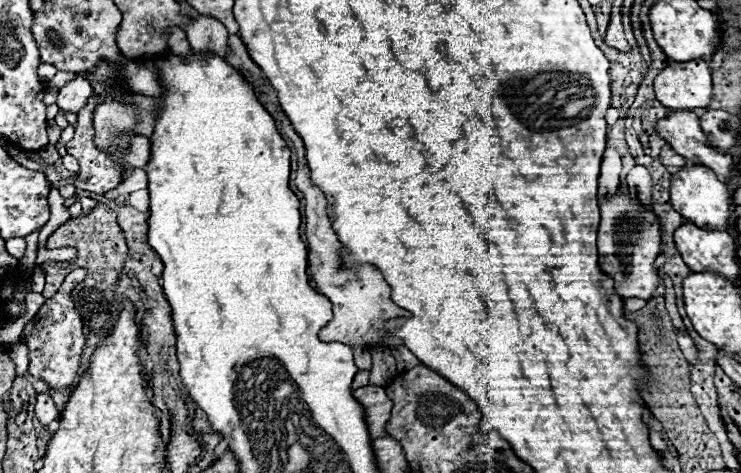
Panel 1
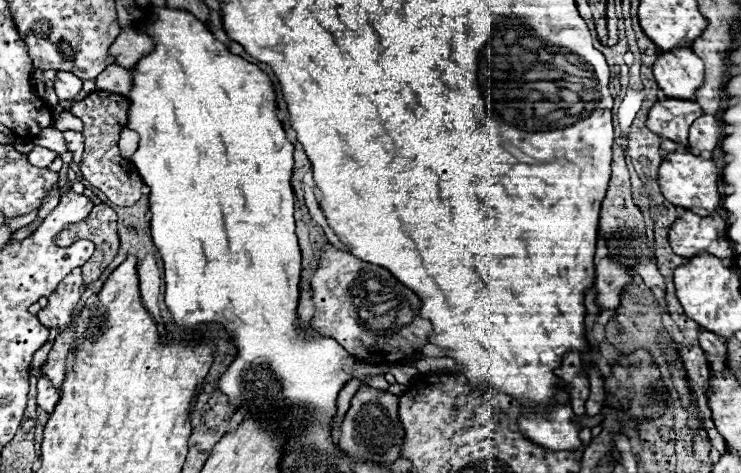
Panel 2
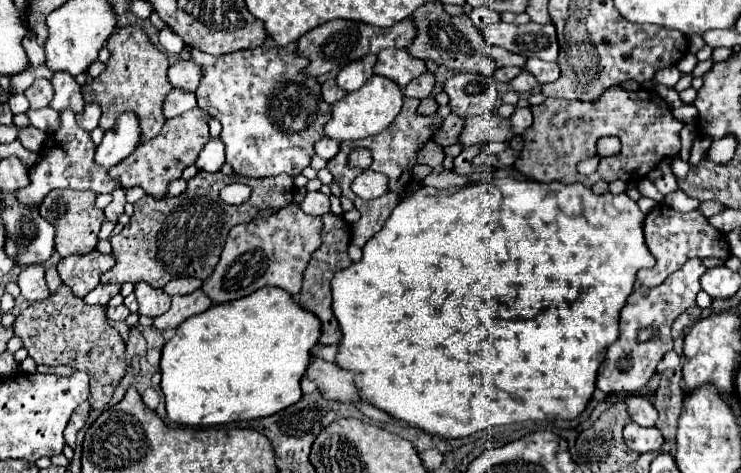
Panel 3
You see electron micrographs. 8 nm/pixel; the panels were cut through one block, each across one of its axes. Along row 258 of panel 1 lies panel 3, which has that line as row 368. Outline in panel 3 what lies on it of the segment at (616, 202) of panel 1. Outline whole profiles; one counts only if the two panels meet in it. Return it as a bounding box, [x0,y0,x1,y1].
[596,260,706,394]

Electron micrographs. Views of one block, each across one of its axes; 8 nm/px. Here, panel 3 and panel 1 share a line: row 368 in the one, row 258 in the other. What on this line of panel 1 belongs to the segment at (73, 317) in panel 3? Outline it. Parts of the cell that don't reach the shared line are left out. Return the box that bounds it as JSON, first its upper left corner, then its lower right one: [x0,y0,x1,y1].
[48,204,128,332]

